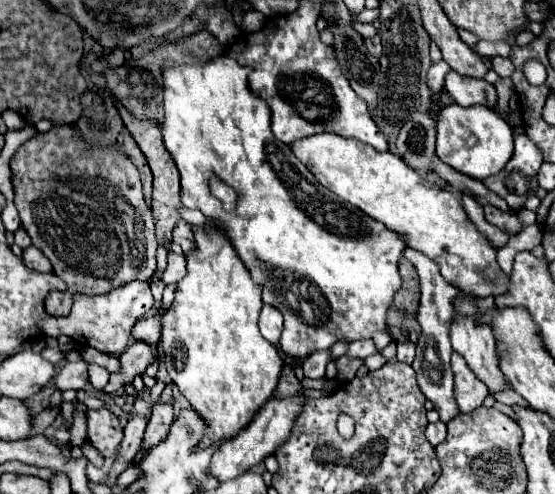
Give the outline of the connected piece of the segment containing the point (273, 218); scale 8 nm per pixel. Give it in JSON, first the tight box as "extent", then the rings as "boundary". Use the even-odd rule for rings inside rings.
{"extent":[162,54,406,358],"boundary":[[[224,54],[210,62],[162,70],[162,140],[182,176],[182,206],[198,208],[206,218],[218,222],[228,238],[234,240],[234,248],[254,282],[262,284],[262,300],[278,308],[284,316],[280,348],[286,354],[306,358],[316,350],[328,350],[336,342],[368,340],[374,332],[390,334],[386,314],[394,304],[394,294],[402,286],[398,262],[406,248],[404,238],[390,232],[378,220],[362,214],[356,206],[350,206],[324,186],[308,182],[304,164],[294,156],[290,146],[274,138],[270,130],[270,108],[250,90],[250,72],[250,66],[240,66],[234,58]],[[212,172],[240,194],[234,212],[222,212],[220,200],[210,194],[208,182]]]}

